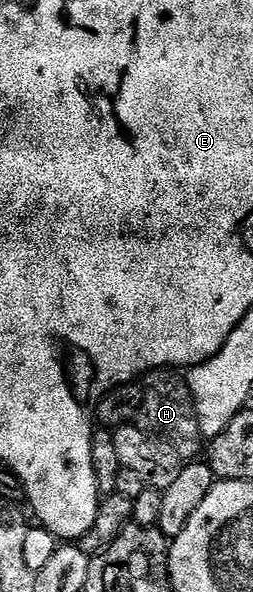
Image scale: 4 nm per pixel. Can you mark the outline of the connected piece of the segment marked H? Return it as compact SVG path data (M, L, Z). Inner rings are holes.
M175 369L152 370L142 379L142 404L136 413L135 426L146 436L158 440L181 463L187 464L199 459L202 454L202 435L196 419L196 406L192 402L192 393L187 381L180 378Z

